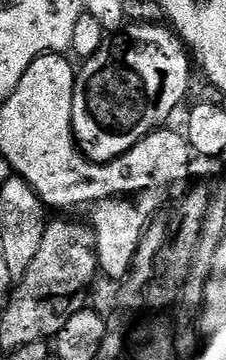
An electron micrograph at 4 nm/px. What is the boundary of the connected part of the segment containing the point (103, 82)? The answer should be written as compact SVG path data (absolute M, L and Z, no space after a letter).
M152 22L128 24L101 45L95 55L84 58L85 66L76 70L77 82L73 88L73 134L81 152L90 161L114 161L131 151L148 133L162 128L189 93L189 61L191 65L190 50L176 32Z

